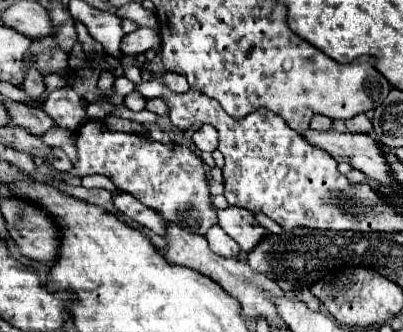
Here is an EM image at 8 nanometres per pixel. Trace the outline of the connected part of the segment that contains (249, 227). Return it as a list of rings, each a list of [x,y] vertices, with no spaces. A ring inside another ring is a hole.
[[[226,207],[226,209],[216,209],[218,215],[218,225],[224,229],[224,233],[228,233],[242,251],[250,251],[268,231],[264,227],[260,227],[254,219],[254,215],[246,209],[238,209],[238,207]]]

